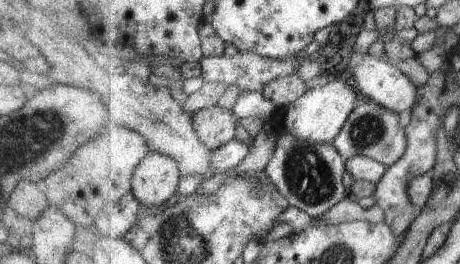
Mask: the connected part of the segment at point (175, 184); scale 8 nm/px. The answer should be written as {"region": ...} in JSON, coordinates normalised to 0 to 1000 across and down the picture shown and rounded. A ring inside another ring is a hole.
{"region":[[[328,576],[302,617],[287,674],[287,731],[311,788],[350,780],[387,727],[391,682],[389,617],[354,580]]]}

